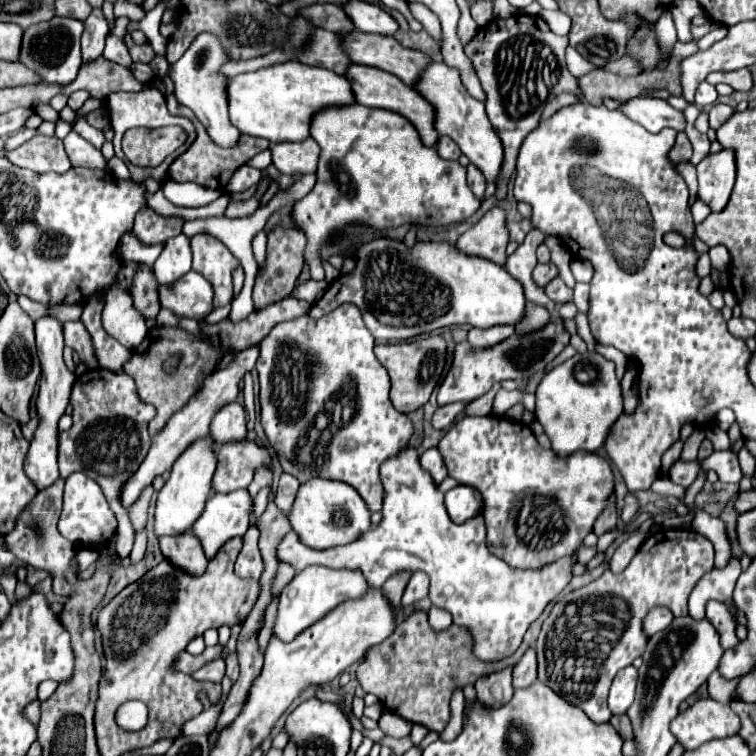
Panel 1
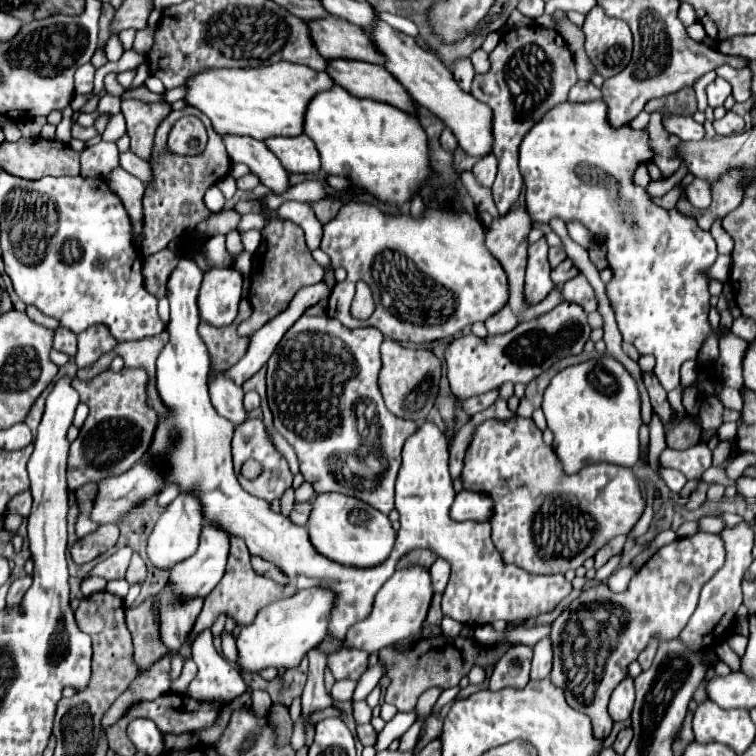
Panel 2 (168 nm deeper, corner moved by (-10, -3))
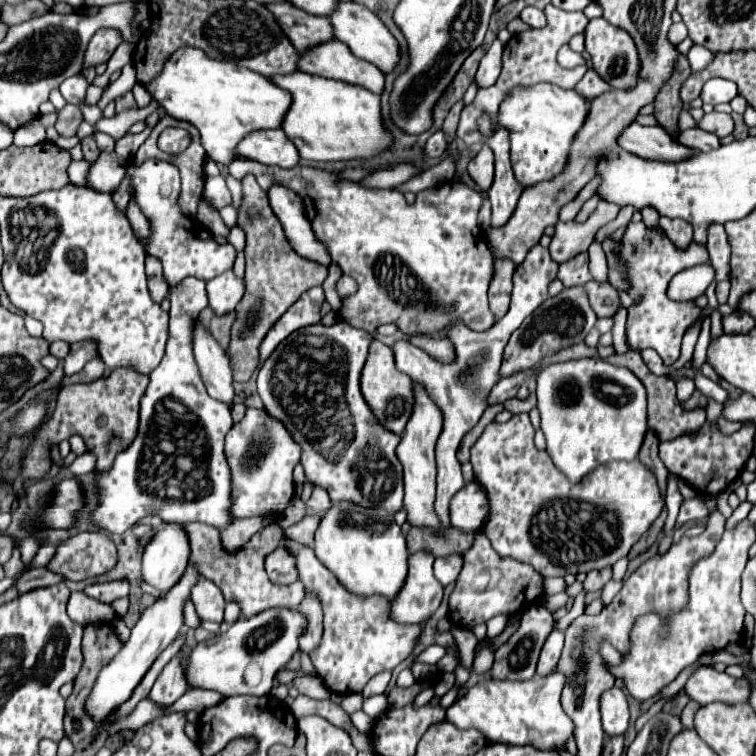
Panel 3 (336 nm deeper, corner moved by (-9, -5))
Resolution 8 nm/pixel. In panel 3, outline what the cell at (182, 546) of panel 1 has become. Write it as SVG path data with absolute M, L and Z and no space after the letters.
M173 658L153 684L149 700L155 702L155 706L159 706L161 710L167 710L185 692L187 692L187 680L183 664L179 658Z

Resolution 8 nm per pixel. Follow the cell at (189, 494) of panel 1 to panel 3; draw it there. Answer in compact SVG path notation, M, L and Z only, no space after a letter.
M165 524L145 546L143 582L167 592L179 582L189 560L189 540L179 524Z

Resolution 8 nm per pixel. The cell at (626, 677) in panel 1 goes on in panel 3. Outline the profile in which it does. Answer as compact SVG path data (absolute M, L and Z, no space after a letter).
M613 686L601 694L601 724L607 736L621 736L629 728L629 704L621 688Z

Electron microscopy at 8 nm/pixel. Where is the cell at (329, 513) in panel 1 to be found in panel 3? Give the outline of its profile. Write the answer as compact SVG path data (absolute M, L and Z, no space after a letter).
M333 502L315 532L315 556L337 580L357 596L385 596L393 600L407 576L407 544L393 514L383 508L363 508L353 502Z

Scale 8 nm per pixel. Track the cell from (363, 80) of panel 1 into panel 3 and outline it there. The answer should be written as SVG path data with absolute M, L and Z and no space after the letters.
M329 40L321 46L313 46L313 50L303 52L297 60L297 68L307 74L357 84L375 94L383 92L383 72L371 62L355 58L339 40Z

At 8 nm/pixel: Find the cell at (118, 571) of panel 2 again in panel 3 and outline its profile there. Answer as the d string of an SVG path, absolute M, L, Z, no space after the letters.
M117 580L117 582L105 582L105 584L91 584L85 588L85 594L103 604L113 604L115 600L125 598L129 594L129 582Z

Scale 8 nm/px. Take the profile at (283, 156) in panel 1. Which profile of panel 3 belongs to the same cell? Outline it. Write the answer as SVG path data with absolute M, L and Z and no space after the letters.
M281 128L255 130L253 134L247 134L237 144L237 154L279 168L293 168L299 164L299 152L293 146L293 142L289 142L289 138Z

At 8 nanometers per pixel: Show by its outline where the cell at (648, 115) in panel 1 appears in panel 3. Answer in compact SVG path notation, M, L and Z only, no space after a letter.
M689 128L689 130L683 130L681 136L679 136L679 142L687 148L693 148L697 152L709 152L709 150L715 150L717 146L721 146L721 140L719 136L715 134L709 134L701 128Z

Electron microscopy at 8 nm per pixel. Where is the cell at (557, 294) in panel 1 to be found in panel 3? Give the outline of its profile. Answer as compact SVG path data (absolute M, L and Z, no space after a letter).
M587 282L585 290L589 294L589 302L591 302L591 308L595 310L597 318L611 318L621 308L619 292L609 282L603 282L603 284Z

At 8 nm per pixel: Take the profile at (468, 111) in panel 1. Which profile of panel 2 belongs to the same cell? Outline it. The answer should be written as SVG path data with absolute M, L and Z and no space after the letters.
M378 22L374 28L368 28L372 34L374 46L384 54L386 58L386 70L410 92L410 96L424 108L428 108L434 116L438 116L444 126L450 126L460 148L474 156L488 156L492 154L494 146L494 132L490 128L490 108L482 104L480 100L474 100L470 92L464 92L458 88L452 70L432 52L420 48L412 36L406 36L386 22Z

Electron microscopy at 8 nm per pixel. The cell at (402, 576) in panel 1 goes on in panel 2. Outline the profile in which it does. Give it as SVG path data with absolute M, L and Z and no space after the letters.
M414 550L414 552L410 552L410 554L402 557L396 568L403 569L410 565L420 565L422 568L428 570L434 560L436 560L436 554L434 552L430 552L430 550Z

